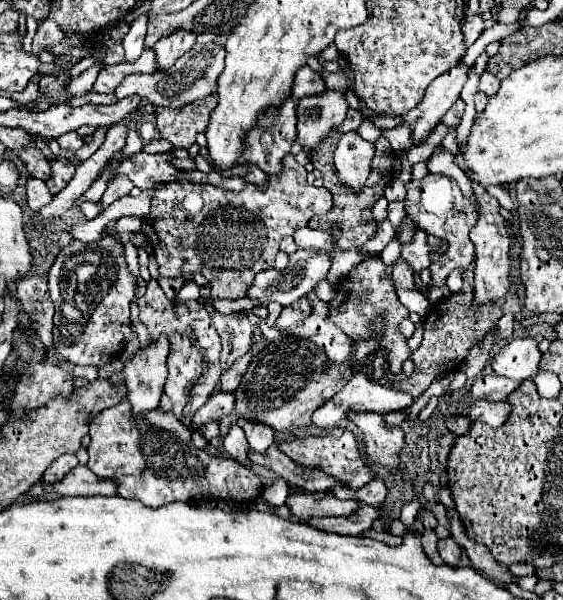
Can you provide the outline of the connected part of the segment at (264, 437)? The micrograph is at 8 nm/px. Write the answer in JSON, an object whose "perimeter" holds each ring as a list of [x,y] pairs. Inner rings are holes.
{"perimeter":[[[234,416],[234,420],[244,428],[248,446],[256,452],[266,452],[266,448],[274,442],[274,430],[266,424],[252,424],[252,420],[246,420],[242,416]]]}

